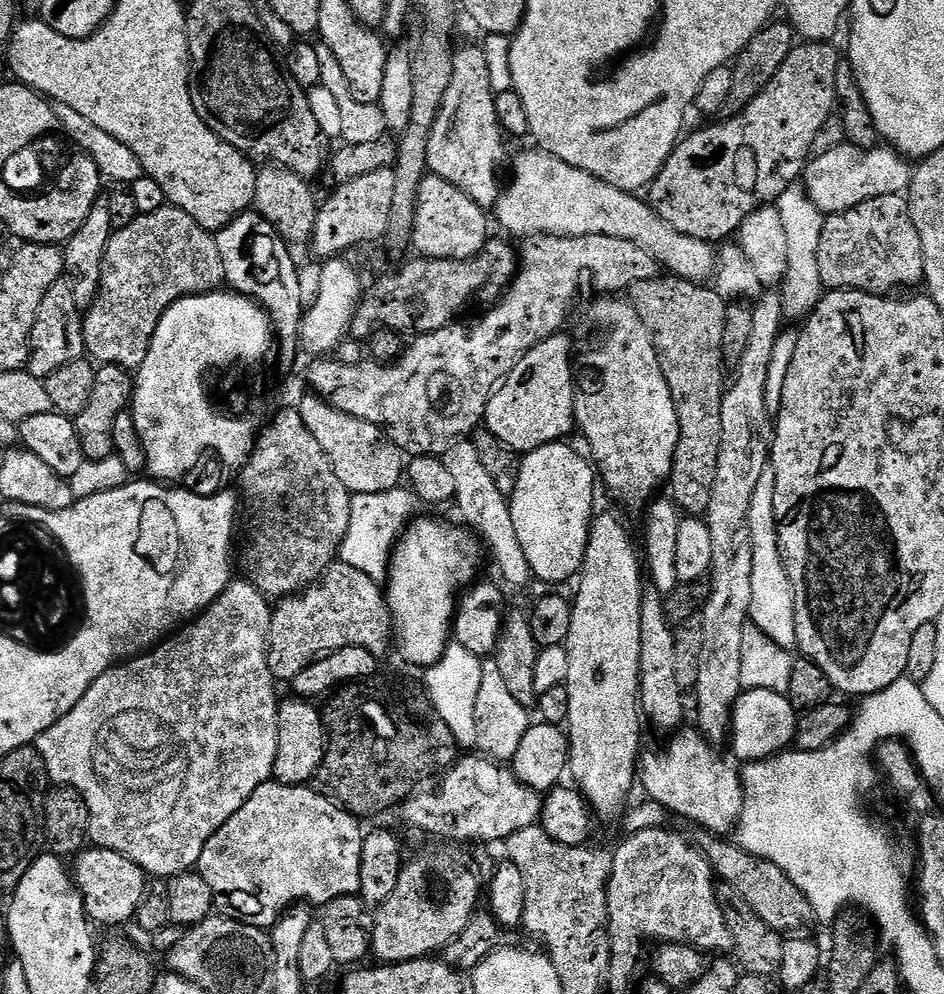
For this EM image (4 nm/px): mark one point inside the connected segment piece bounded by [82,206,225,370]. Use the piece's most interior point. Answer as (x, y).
(164, 256)

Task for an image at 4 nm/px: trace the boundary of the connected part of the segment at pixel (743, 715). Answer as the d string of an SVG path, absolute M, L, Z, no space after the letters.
M761 688L741 691L730 717L732 752L740 762L766 760L785 751L795 741L797 723L798 713L785 693Z

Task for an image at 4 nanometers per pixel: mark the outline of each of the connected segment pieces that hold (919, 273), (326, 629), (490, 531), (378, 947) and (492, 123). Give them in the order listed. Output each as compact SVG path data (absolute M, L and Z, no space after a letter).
M903 195L870 198L825 219L818 242L818 271L828 290L892 294L896 288L920 284L924 278L922 238L914 230Z
M333 562L315 584L308 585L295 596L283 597L277 604L280 605L272 608L272 620L268 623L268 665L273 677L280 682L291 682L321 656L343 648L365 648L377 654L383 653L384 643L387 640L389 643L393 635L385 589L362 570L343 562Z
M460 438L453 441L441 455L443 465L449 471L454 481L455 505L464 521L488 546L492 552L494 562L503 578L514 586L522 586L532 575L529 563L521 550L518 534L515 533L512 520L512 510L507 495L498 490L492 476L481 463L473 441Z
M442 846L446 848L424 848L412 861L405 863L400 869L400 877L397 879L397 886L394 888L394 892L386 898L384 904L377 907L374 912L375 920L372 928L372 940L371 940L371 955L379 961L381 964L401 964L407 960L422 960L431 957L433 954L439 953L441 950L447 948L448 943L452 940L456 940L461 934L462 930L466 930L466 926L471 922L473 916L477 915L478 908L476 903L481 903L482 900L482 880L476 877L476 872L470 865L464 864L464 860L456 852L451 852L451 847Z
M464 48L455 53L453 58L453 78L449 89L442 98L441 108L434 118L430 130L429 146L426 148L427 171L431 175L458 186L466 198L470 198L480 208L491 209L502 188L496 181L496 163L504 156L504 136L500 133L500 120L496 117L496 100L492 97L492 68L480 48Z

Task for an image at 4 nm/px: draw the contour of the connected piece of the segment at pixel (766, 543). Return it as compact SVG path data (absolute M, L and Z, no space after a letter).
M771 466L764 468L758 478L754 495L750 500L748 525L751 532L753 553L753 573L751 574L751 610L749 621L753 627L762 630L772 641L783 649L793 651L797 642L797 624L794 622L793 587L784 563L780 560L777 546L776 515L774 514L774 470Z

